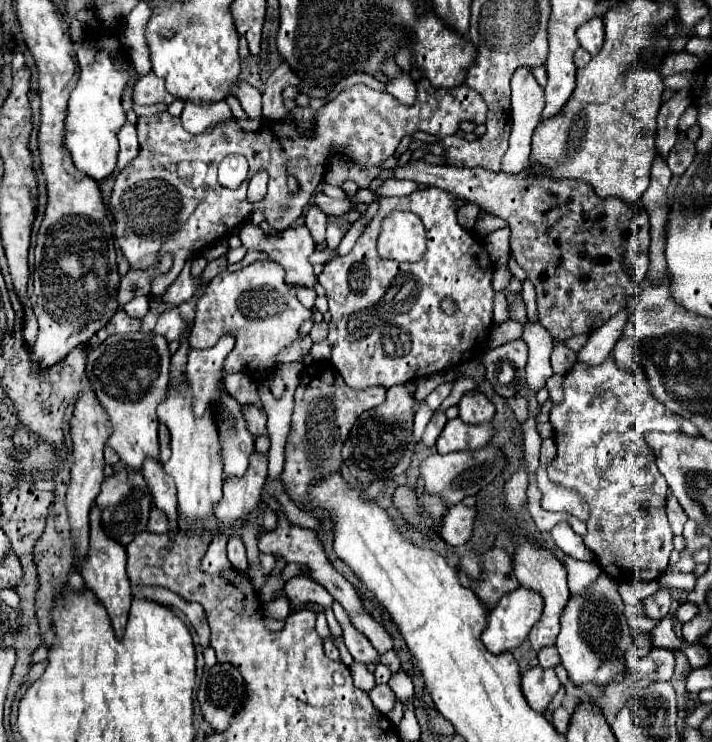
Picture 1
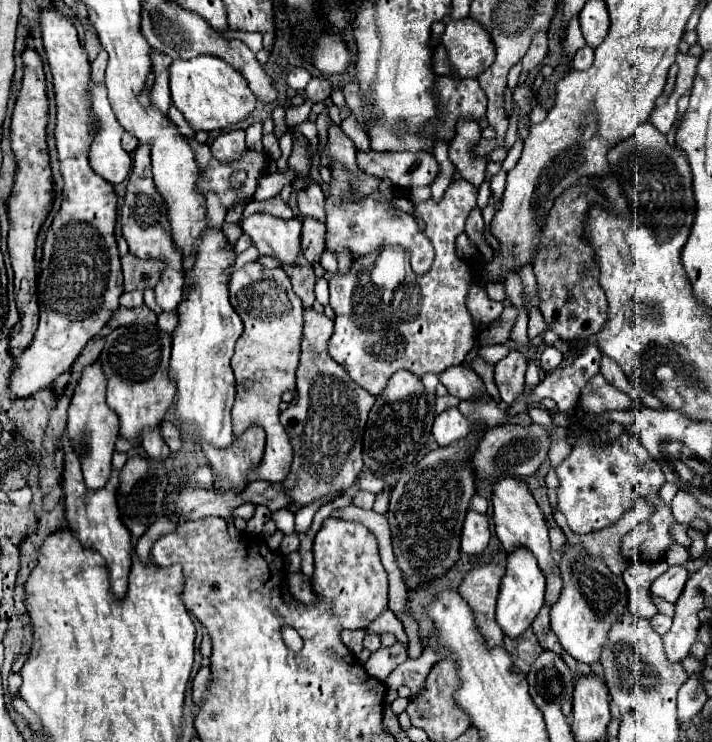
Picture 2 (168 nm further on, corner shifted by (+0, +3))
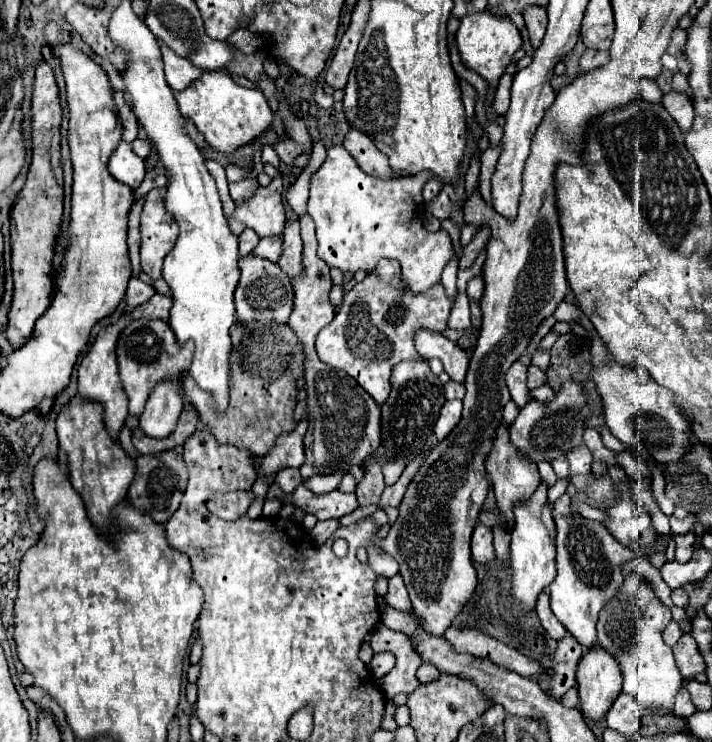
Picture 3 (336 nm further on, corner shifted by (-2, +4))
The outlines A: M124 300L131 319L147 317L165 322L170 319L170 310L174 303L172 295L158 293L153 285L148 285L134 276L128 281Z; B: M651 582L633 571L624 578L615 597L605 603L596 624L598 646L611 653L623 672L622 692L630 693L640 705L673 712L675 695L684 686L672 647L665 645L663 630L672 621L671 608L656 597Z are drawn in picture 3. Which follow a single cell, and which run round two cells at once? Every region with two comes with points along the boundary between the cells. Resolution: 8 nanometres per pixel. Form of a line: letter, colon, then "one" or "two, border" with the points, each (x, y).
A: two, border (156, 292), (149, 300), (128, 311)
B: one

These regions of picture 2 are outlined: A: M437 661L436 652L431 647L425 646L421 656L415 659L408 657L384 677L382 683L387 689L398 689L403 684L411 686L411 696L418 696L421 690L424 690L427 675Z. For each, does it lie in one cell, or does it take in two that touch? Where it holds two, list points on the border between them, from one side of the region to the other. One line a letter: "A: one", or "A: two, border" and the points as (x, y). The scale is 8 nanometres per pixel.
A: one

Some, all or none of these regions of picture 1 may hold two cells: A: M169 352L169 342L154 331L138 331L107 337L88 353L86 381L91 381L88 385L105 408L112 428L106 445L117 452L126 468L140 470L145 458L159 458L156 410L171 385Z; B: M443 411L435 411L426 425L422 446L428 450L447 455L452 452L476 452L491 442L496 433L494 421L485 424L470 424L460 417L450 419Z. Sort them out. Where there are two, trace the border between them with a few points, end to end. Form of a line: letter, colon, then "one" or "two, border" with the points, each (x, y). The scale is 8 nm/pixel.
A: one
B: two, border (447, 419), (436, 439), (434, 449)

